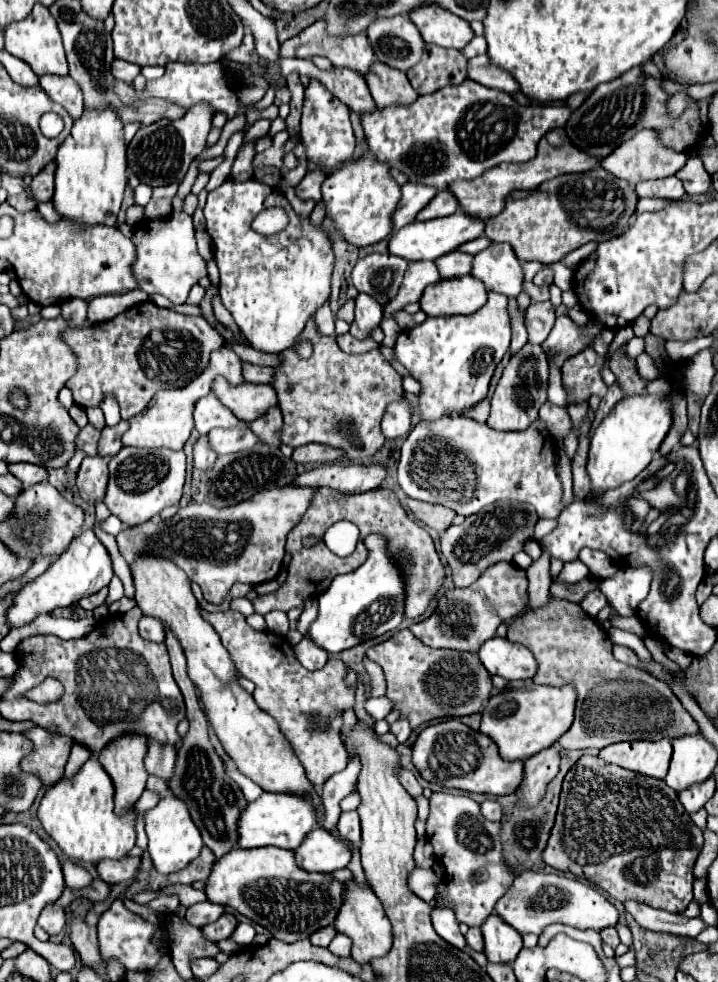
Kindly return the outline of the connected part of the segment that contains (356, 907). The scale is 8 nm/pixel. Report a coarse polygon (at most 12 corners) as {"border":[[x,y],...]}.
{"border":[[354,878],[334,928],[360,964],[388,954],[392,926],[376,894]]}

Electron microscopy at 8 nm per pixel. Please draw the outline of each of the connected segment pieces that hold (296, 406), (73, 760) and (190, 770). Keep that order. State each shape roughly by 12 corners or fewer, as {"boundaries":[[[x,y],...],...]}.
{"boundaries":[[[308,320],[314,354],[272,378],[282,444],[372,456],[404,394],[380,350],[342,352]],[[74,744],[66,776],[74,776],[90,756],[92,750]],[[166,630],[190,730],[168,790],[186,802],[204,844],[236,846],[246,808],[210,744],[184,652]]]}

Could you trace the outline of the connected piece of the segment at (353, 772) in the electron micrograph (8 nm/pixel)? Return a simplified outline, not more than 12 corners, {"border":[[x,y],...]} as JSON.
{"border":[[350,756],[346,770],[322,788],[324,828],[340,816],[340,800],[352,792],[360,762]]}

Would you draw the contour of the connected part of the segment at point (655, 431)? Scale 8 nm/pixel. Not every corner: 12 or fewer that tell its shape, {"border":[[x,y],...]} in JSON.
{"border":[[666,394],[622,398],[594,430],[592,488],[636,478],[672,426]]}

